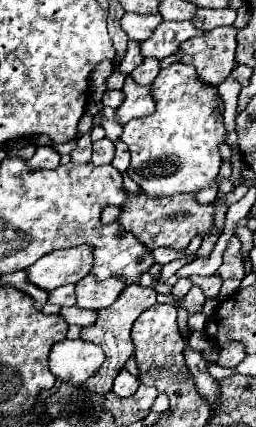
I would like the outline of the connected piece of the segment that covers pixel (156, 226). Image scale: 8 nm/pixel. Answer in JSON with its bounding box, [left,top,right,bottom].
[117,191,213,251]

